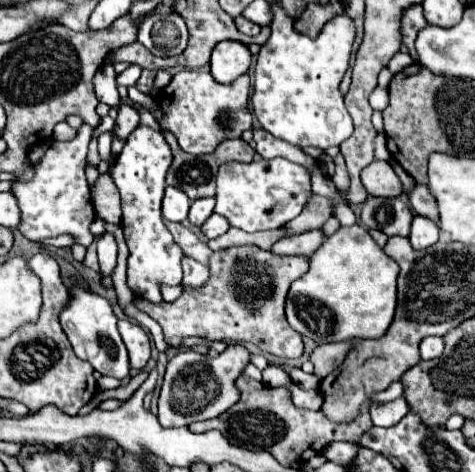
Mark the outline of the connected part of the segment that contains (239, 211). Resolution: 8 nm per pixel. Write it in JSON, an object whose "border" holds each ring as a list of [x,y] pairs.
{"border":[[[286,158],[252,160],[250,164],[226,162],[218,170],[214,212],[222,214],[230,222],[230,226],[236,226],[246,232],[272,230],[282,228],[286,222],[296,218],[310,196],[312,190],[308,170]]]}

